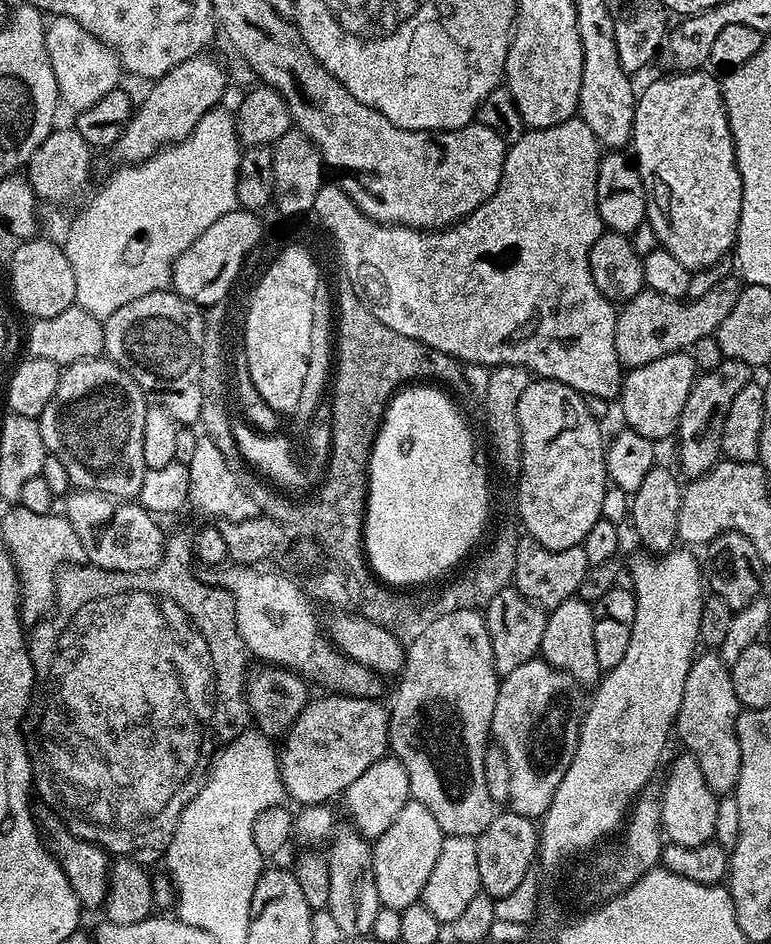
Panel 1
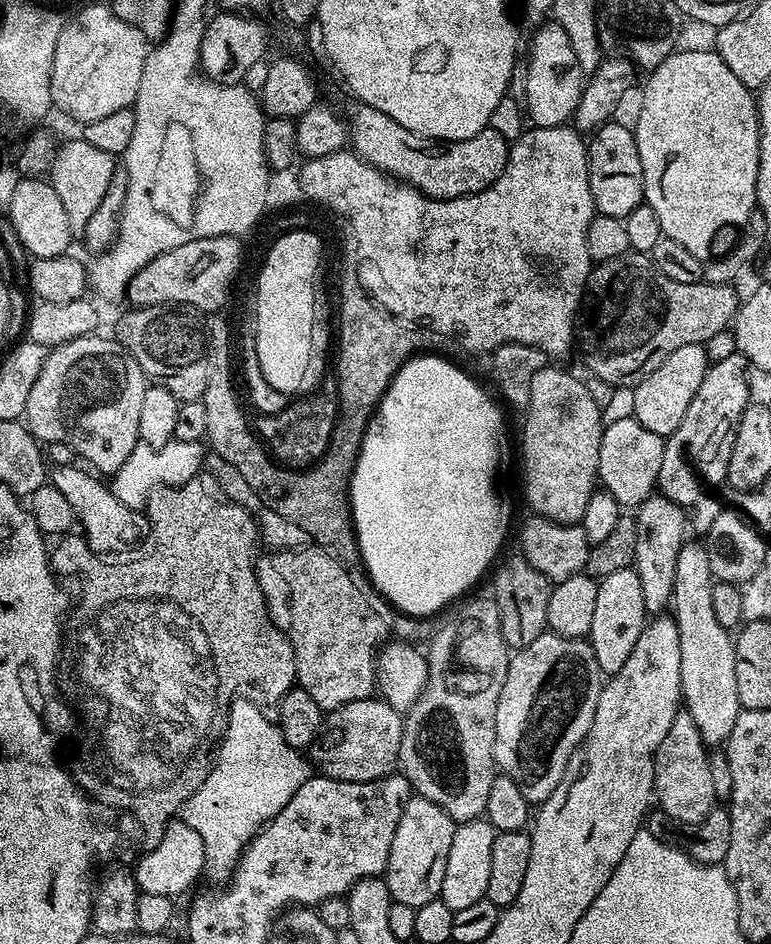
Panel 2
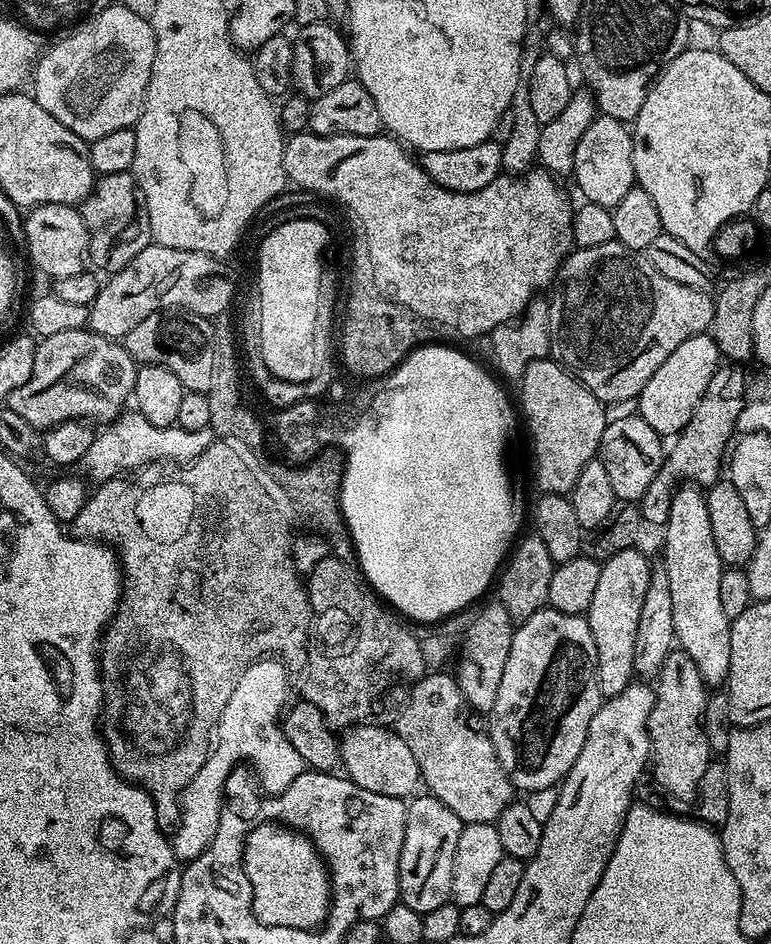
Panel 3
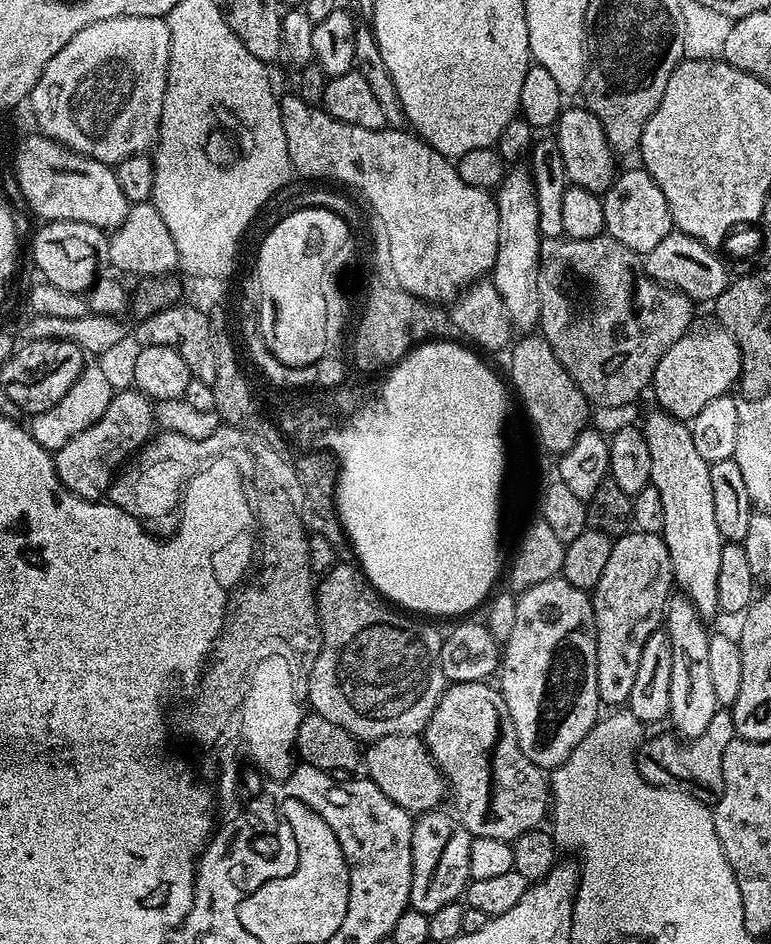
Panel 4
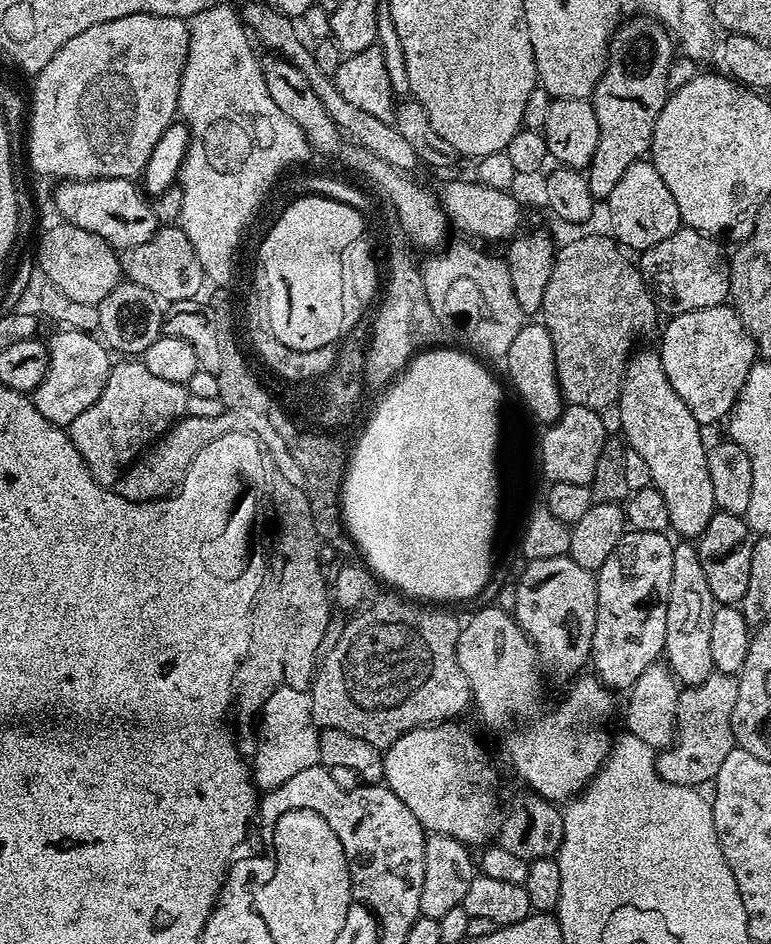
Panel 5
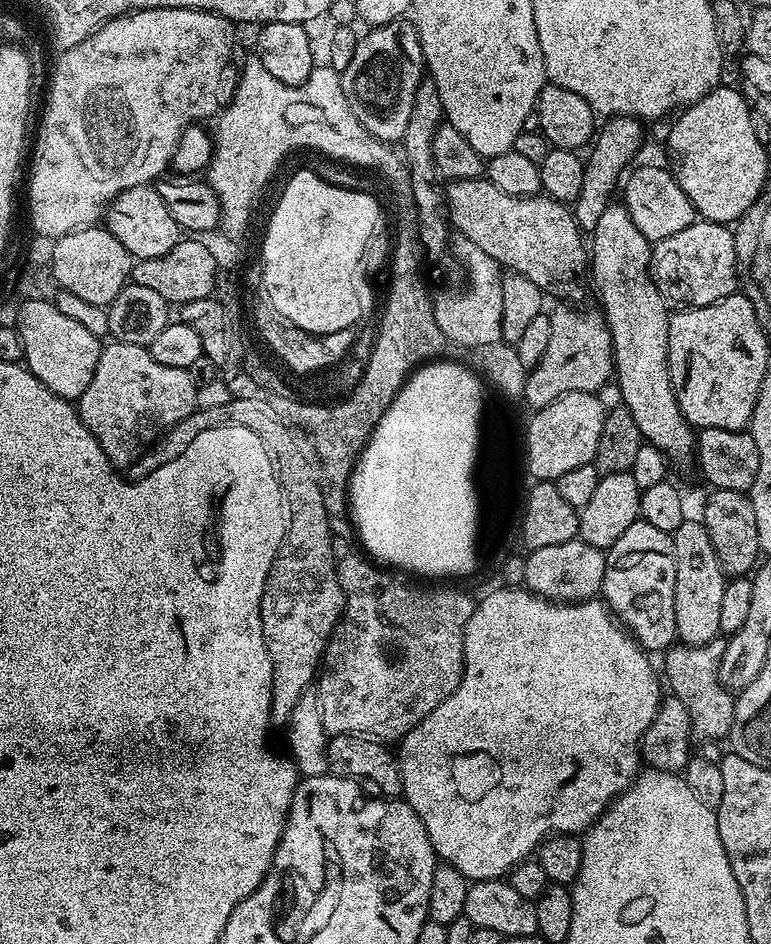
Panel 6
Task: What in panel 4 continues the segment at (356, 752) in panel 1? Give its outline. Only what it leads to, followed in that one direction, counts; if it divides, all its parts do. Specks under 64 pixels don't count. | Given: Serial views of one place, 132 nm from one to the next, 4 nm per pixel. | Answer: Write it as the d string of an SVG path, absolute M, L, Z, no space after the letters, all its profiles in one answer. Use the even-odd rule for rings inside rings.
M419 735L384 736L381 740L371 741L363 749L362 768L367 779L372 780L390 802L402 806L410 814L439 809L440 799L443 796L445 799L446 781Z

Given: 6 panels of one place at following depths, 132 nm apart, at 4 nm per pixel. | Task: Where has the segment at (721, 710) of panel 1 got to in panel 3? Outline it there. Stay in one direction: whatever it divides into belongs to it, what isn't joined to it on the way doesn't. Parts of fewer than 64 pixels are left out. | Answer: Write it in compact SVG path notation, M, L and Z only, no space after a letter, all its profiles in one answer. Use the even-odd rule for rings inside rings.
M680 486L673 491L670 518L662 526L664 532L663 567L668 569L670 598L674 602L674 630L679 651L690 654L702 674L705 684L723 685L730 670L730 621L722 614L722 601L718 599L718 582L722 582L725 565L721 563L718 546L714 546L714 533L710 531L710 510L705 493L696 486Z

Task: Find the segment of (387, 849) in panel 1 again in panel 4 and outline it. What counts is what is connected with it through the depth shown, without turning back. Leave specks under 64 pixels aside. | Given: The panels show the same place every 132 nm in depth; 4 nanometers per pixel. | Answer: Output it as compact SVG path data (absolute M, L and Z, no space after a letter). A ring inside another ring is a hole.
M444 810L422 812L415 817L412 826L412 885L408 899L411 908L429 916L434 914L434 910L457 903L463 897L464 890L470 883L470 846L473 839L455 815L448 813L447 816Z

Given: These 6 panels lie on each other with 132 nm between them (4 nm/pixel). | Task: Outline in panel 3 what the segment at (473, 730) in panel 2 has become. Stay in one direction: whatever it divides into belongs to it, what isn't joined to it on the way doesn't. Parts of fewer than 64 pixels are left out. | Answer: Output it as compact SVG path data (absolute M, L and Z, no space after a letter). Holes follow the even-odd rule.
M498 600L486 605L471 622L464 638L462 660L456 673L456 681L463 694L465 703L484 712L491 711L497 697L502 672L509 658L510 645L516 626L504 604Z

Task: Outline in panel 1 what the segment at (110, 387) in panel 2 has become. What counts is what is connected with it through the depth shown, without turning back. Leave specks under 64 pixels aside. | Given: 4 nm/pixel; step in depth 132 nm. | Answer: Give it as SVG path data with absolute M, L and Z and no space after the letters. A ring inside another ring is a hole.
M101 354L67 365L54 396L38 418L45 449L70 474L73 489L92 489L111 498L140 495L146 471L142 458L142 426L150 404L146 394L114 361Z

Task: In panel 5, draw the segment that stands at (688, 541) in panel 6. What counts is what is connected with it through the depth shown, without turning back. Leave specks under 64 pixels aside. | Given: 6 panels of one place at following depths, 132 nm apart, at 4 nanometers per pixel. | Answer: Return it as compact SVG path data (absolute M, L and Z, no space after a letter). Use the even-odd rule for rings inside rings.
M677 543L672 550L670 598L666 606L666 642L662 656L681 685L706 682L706 678L714 671L710 658L710 626L714 623L717 607L716 599L710 594L710 585L706 582L706 573L702 571L696 544Z

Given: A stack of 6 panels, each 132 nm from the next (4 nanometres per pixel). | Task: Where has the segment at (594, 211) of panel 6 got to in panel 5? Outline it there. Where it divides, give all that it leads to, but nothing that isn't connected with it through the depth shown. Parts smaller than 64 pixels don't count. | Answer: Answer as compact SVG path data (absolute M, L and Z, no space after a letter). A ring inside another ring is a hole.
M637 14L625 19L608 41L608 63L590 97L598 118L600 141L586 175L590 194L597 202L607 201L622 174L626 174L634 162L645 159L652 147L658 114L662 114L662 106L670 95L668 71L672 68L672 48L674 52L673 33L671 36L660 22L657 17Z

